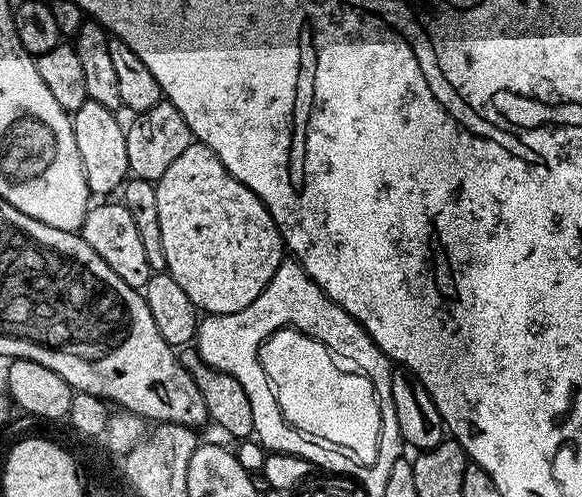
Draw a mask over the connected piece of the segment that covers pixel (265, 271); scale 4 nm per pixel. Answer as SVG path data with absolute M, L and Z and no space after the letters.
M191 143L164 171L154 186L156 215L160 215L160 239L164 243L166 272L180 283L181 289L203 314L244 311L276 275L276 267L284 259L282 236L264 203L251 189L244 187L220 163L216 151L207 145Z

